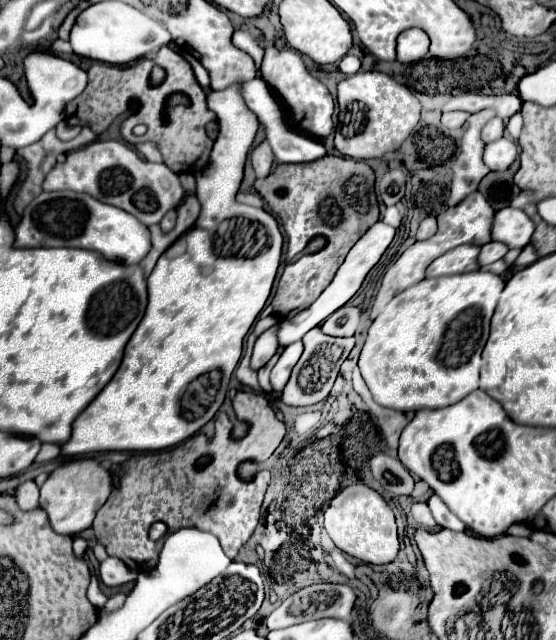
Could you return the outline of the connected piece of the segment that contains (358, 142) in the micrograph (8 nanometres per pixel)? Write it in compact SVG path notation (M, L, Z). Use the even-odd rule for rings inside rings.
M367 71L367 73L355 73L339 83L339 125L335 133L335 149L353 159L379 159L389 151L397 151L401 143L411 135L415 125L419 123L419 111L421 103L417 101L414 93L405 85L400 85L397 81L385 73L379 71Z

